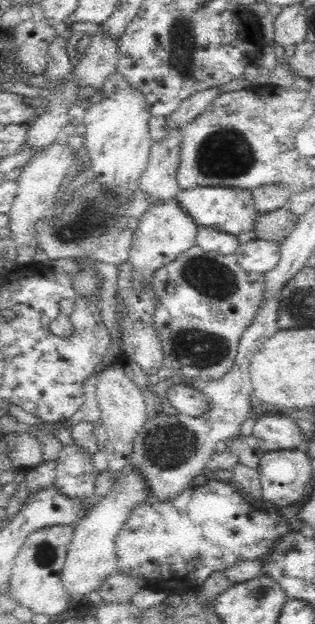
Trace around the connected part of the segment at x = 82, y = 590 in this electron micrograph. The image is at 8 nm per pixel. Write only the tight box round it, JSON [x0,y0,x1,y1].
[61,465,150,601]

